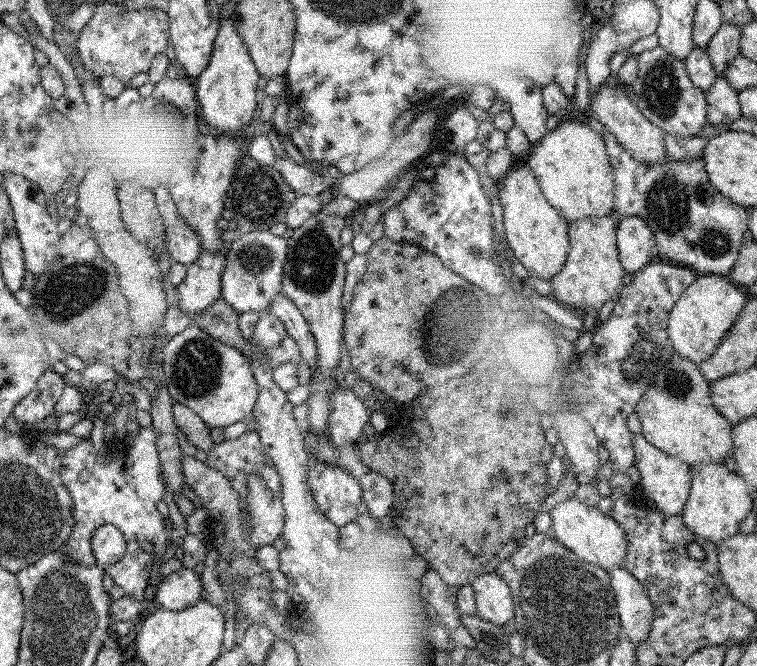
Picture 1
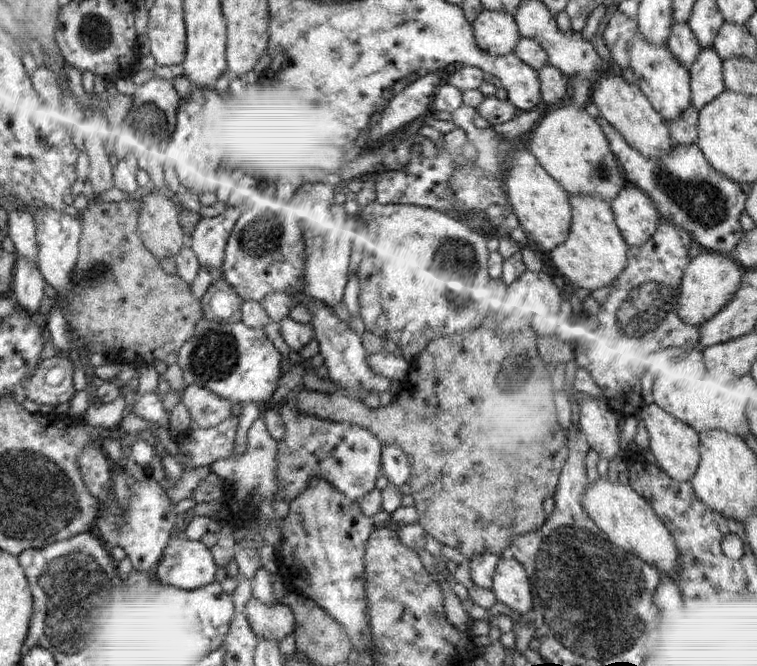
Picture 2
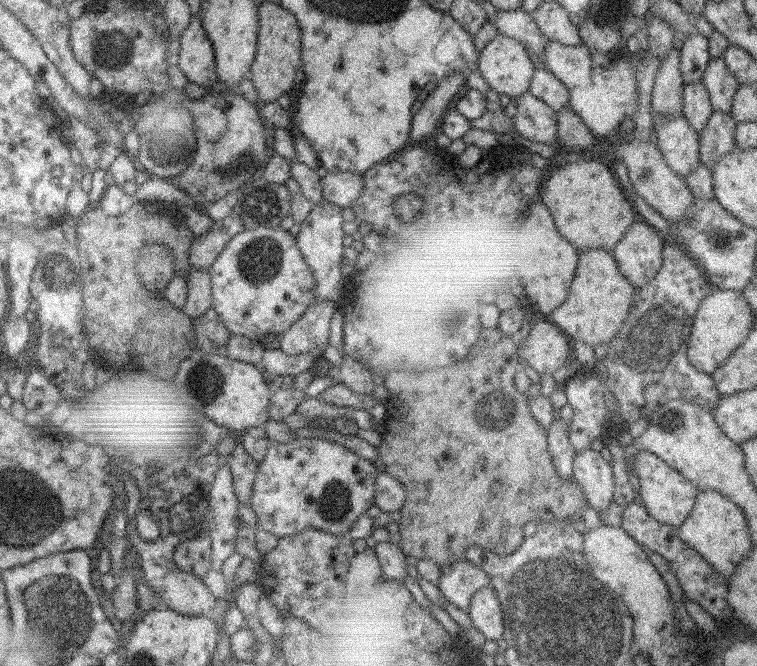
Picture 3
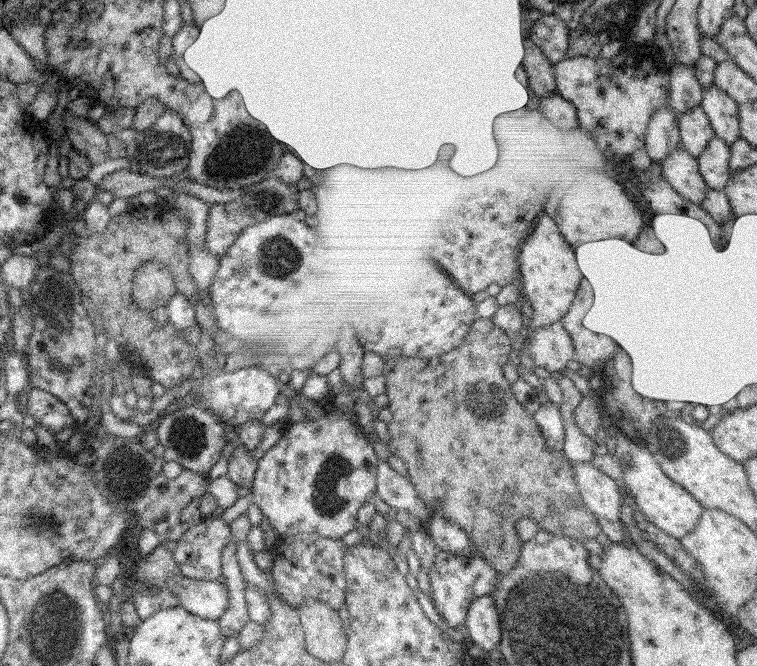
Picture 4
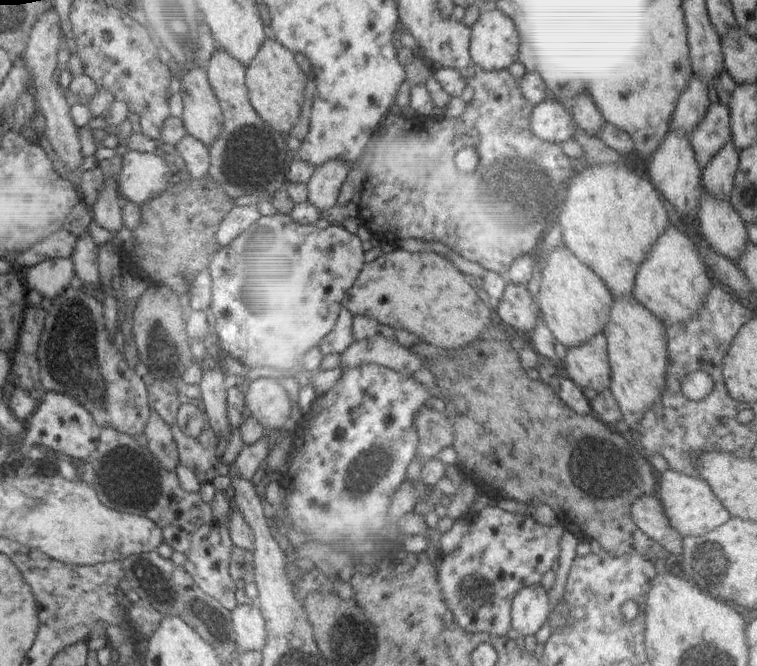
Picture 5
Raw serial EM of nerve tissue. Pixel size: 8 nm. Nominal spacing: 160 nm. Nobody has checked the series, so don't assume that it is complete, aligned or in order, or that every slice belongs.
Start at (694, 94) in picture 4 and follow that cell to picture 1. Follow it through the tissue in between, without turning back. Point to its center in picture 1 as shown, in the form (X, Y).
(707, 21)

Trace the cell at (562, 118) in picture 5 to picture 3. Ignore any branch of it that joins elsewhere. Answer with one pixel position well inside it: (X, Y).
(533, 119)

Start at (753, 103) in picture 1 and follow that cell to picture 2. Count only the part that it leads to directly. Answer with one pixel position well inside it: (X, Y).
(745, 76)

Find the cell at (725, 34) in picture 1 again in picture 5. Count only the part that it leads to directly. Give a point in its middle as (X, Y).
(744, 106)

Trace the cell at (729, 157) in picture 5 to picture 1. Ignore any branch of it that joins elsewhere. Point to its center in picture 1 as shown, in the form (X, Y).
(723, 103)

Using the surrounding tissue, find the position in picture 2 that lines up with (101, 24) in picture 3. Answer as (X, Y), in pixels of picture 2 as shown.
(82, 12)

